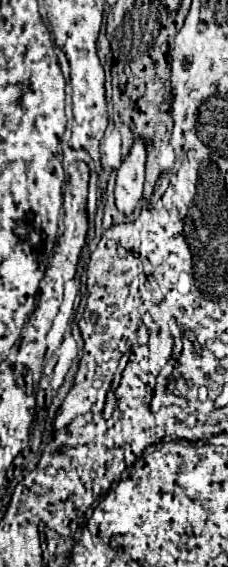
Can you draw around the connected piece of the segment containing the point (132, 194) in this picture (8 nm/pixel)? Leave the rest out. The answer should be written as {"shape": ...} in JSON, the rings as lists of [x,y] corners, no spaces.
{"shape":[[[135,138],[127,158],[117,170],[115,184],[115,204],[123,214],[131,214],[141,198],[143,180],[145,180],[145,162],[147,162],[147,142]]]}

